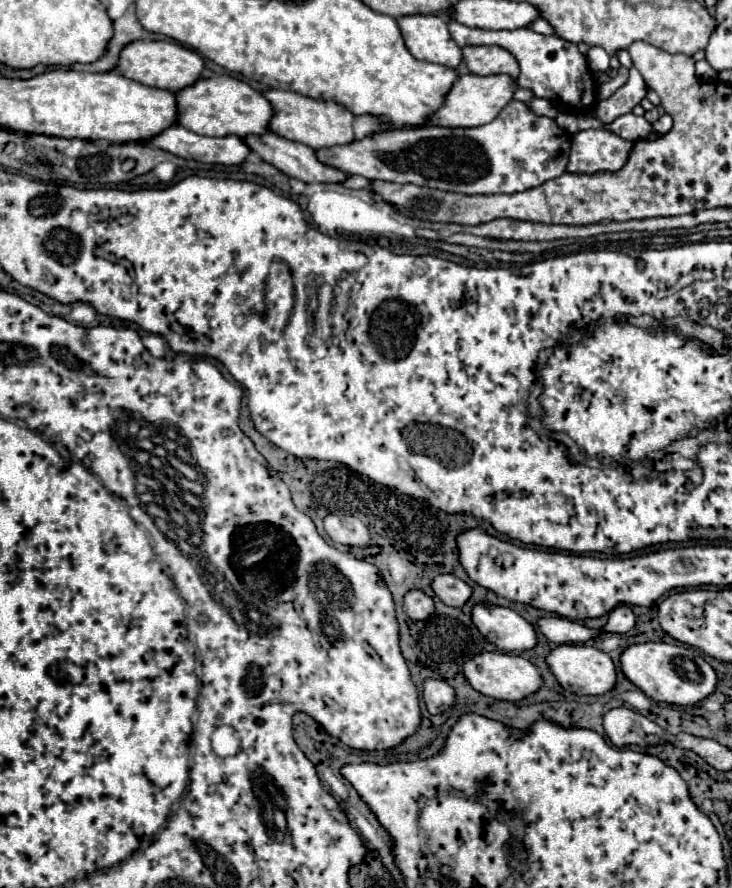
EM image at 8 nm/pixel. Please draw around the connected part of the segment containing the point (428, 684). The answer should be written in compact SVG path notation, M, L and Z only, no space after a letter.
M426 679L424 689L422 689L422 697L424 697L426 709L432 715L438 715L454 703L454 689L450 685L446 685L444 681Z

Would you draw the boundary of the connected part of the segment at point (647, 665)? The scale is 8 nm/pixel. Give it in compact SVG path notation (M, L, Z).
M634 643L626 647L620 655L622 673L648 697L672 705L694 705L700 699L708 697L716 687L716 673L704 661L702 653L686 645L668 645L668 643Z

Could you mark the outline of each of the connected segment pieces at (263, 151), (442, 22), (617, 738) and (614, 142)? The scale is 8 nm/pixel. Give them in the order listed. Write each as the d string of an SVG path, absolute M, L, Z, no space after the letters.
M272 133L250 135L244 137L244 141L266 163L304 183L342 183L350 177L338 167L324 167L324 163L316 159L316 151L312 147L304 147L304 143L292 143Z
M408 15L396 19L408 51L428 63L440 63L456 69L462 63L462 49L448 31L446 17L438 15Z
M628 707L610 709L604 715L604 729L616 747L658 745L666 741L662 727Z
M588 129L572 137L568 173L596 175L600 171L620 171L628 163L634 141L622 139L608 129Z

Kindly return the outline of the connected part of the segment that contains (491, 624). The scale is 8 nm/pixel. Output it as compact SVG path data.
M478 603L472 607L472 621L488 643L502 651L526 651L536 645L534 627L508 607Z

